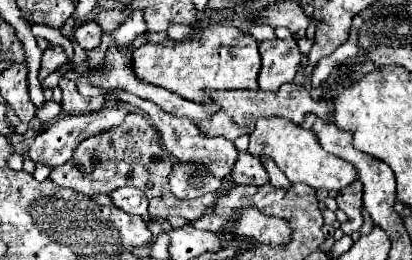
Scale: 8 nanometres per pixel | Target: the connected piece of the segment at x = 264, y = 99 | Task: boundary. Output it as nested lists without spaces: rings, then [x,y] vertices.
[[[287,83],[287,85],[279,87],[279,91],[275,91],[275,93],[271,93],[271,91],[213,91],[211,99],[217,105],[221,105],[221,111],[215,113],[211,119],[201,121],[197,127],[207,137],[225,137],[227,141],[235,141],[241,135],[251,135],[257,119],[261,119],[261,117],[271,117],[271,115],[275,117],[277,115],[277,117],[285,117],[285,119],[301,125],[303,117],[307,113],[313,113],[323,121],[331,121],[331,113],[333,113],[333,109],[327,103],[329,97],[321,97],[317,101],[299,83]]]

